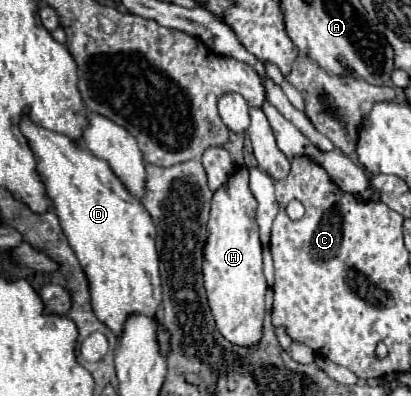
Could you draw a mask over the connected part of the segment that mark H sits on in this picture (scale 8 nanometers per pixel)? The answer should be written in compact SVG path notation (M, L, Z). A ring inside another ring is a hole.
M238 169L228 179L228 187L222 187L212 197L212 211L208 221L208 241L204 245L204 287L210 311L214 315L216 327L224 339L234 345L244 345L248 349L256 349L262 337L262 323L264 323L264 293L266 293L266 279L262 273L262 245L258 239L258 225L256 225L256 199L248 189L248 169Z

